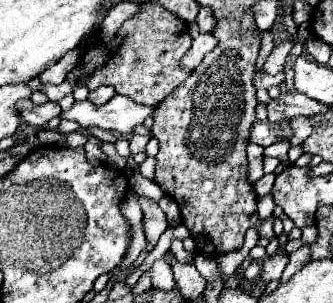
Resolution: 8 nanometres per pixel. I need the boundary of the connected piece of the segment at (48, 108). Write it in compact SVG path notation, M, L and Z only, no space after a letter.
M22 101L18 107L20 107L20 115L24 117L24 121L38 129L46 127L50 119L60 117L60 113L62 113L60 105L52 103L52 101L44 103L44 105L32 105L32 101Z

